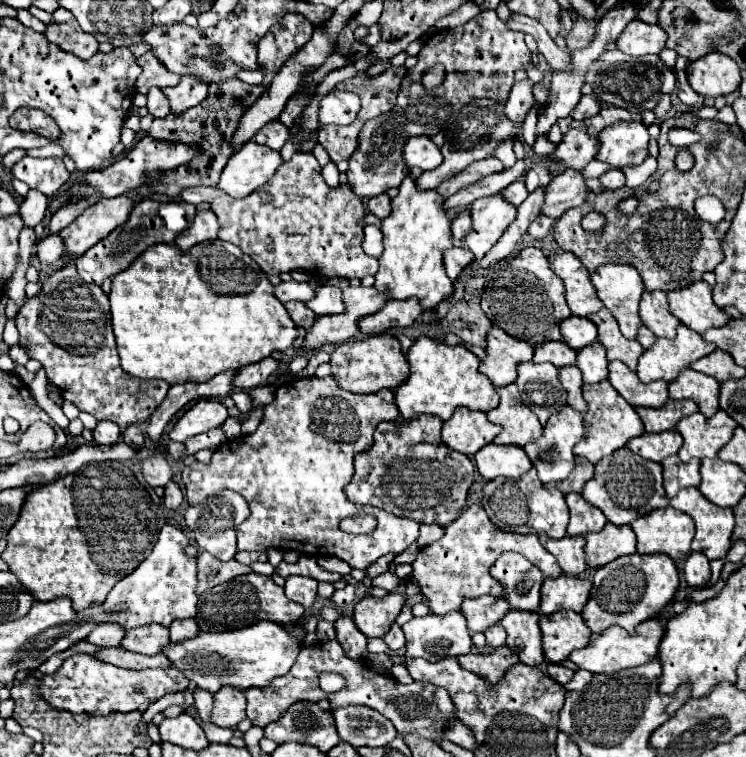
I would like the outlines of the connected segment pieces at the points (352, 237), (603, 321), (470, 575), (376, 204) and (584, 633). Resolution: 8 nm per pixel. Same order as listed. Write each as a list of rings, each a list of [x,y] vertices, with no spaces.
[[[312,152],[294,154],[280,170],[276,178],[264,186],[264,190],[256,190],[246,198],[232,198],[224,194],[220,188],[184,188],[180,192],[184,202],[210,202],[214,214],[218,216],[220,230],[218,238],[232,242],[244,250],[268,276],[280,276],[292,270],[306,270],[314,276],[340,276],[340,278],[364,278],[368,274],[376,274],[378,260],[370,258],[362,250],[364,238],[364,218],[368,214],[364,200],[352,190],[350,184],[340,184],[336,188],[328,186],[322,178],[322,166],[318,164]]]
[[[598,310],[596,314],[588,316],[596,326],[598,326],[598,340],[608,352],[608,360],[620,360],[624,362],[630,370],[636,370],[638,358],[642,356],[644,348],[638,340],[628,340],[620,334],[616,318],[606,310]]]
[[[470,506],[450,526],[444,528],[444,536],[438,542],[424,546],[418,552],[416,560],[412,562],[412,574],[402,582],[412,582],[420,588],[420,592],[428,598],[428,608],[432,614],[444,616],[448,612],[458,612],[466,598],[474,600],[486,594],[502,598],[502,584],[490,574],[490,568],[504,552],[522,554],[538,570],[542,570],[546,578],[556,578],[562,574],[556,558],[552,558],[552,554],[544,550],[536,534],[504,532],[488,518],[482,506]]]
[[[378,194],[376,198],[368,200],[368,210],[378,218],[386,218],[392,210],[392,198],[388,194]]]
[[[572,612],[572,618],[552,618],[542,614],[540,620],[542,632],[542,648],[544,656],[552,664],[560,664],[568,658],[568,654],[576,648],[584,648],[590,638],[590,628],[584,624],[582,616]]]

